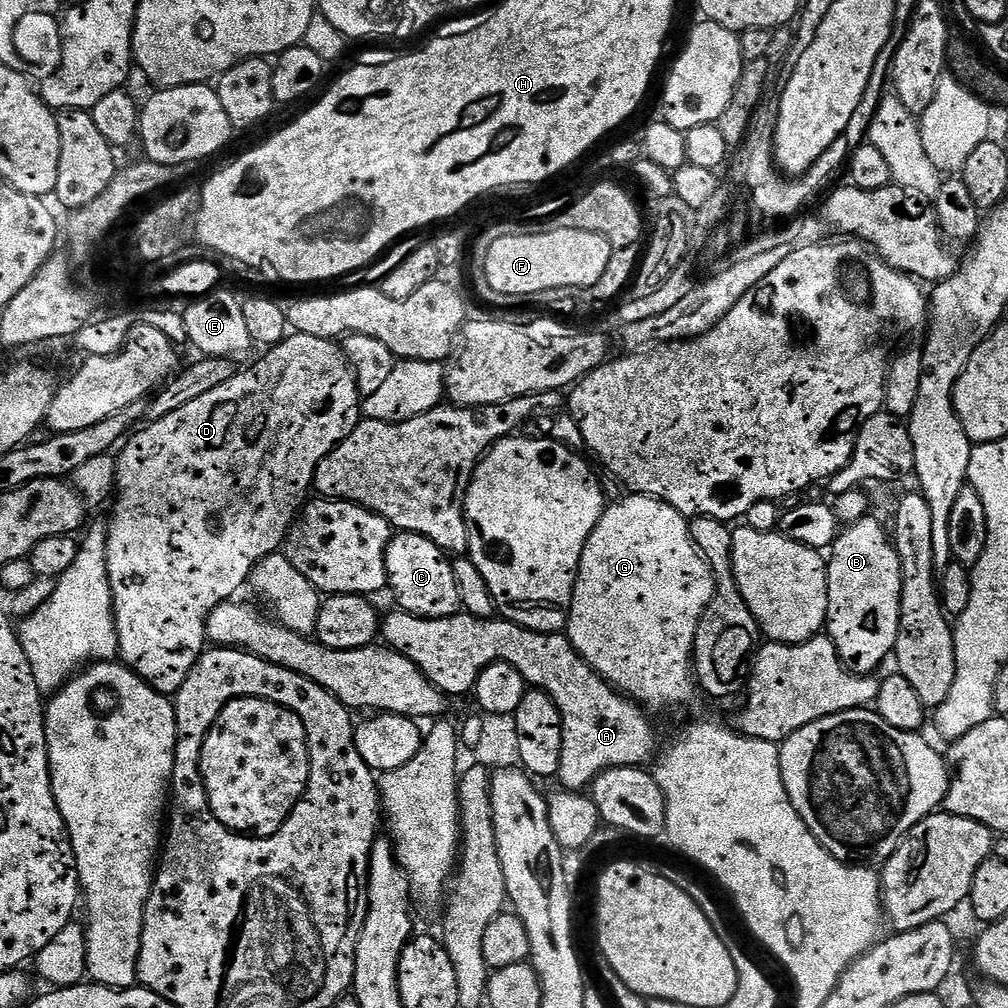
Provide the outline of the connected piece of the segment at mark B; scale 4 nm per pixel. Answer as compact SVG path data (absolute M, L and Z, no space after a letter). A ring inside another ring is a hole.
M869 514L857 524L845 527L830 549L828 562L828 623L826 634L834 642L838 658L849 672L871 676L884 659L891 657L898 642L900 599L902 598L902 562L887 527Z

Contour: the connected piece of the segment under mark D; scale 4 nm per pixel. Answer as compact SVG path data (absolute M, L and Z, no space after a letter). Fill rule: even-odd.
M293 331L279 344L269 347L264 354L265 356L253 368L248 368L245 372L244 369L237 371L236 376L230 378L230 382L214 386L210 394L202 394L202 398L186 402L182 410L174 410L174 414L166 414L166 418L145 423L145 428L132 441L129 439L123 445L124 453L118 456L118 491L114 496L116 505L113 506L112 516L110 515L108 520L106 558L118 630L119 659L134 675L148 681L148 685L155 692L169 698L175 697L182 682L198 662L198 658L206 651L208 619L212 611L220 604L229 603L235 597L232 595L243 584L245 587L249 583L257 562L273 555L287 540L292 523L309 499L308 491L313 491L316 468L322 462L322 458L329 456L336 445L344 441L349 432L356 429L362 419L362 397L356 389L356 375L344 356L343 347L336 340L314 338L314 334Z

